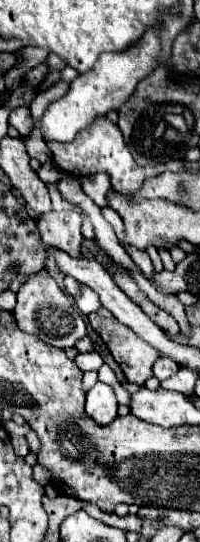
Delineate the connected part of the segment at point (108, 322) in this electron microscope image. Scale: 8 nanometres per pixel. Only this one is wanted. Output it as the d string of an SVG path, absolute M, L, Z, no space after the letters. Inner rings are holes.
M99 308L97 312L89 314L89 322L105 342L115 362L121 366L127 382L143 386L145 380L153 376L151 366L159 358L157 350L145 340L141 340L131 328L123 326L105 308Z

